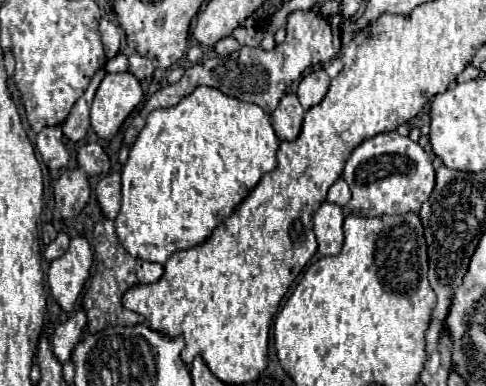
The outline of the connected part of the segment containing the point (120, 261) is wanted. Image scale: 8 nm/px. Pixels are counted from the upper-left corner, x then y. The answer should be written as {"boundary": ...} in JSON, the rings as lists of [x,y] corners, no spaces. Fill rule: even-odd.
{"boundary":[[[104,217],[94,227],[94,251],[96,251],[96,273],[90,281],[88,291],[82,297],[82,307],[86,309],[86,315],[88,315],[88,329],[96,333],[96,331],[102,331],[106,327],[116,327],[116,325],[146,323],[146,319],[140,313],[128,311],[122,305],[122,295],[134,285],[156,283],[162,277],[164,267],[160,263],[142,261],[126,253],[126,249],[120,245],[118,235],[114,231],[114,221],[110,221],[108,217]]]}

